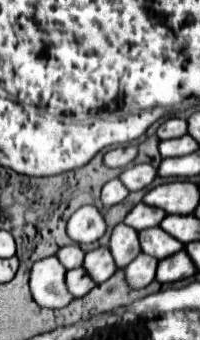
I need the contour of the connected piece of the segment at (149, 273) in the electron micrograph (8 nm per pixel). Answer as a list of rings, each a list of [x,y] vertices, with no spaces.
[[[139,253],[133,263],[129,263],[123,271],[125,271],[125,281],[131,289],[143,289],[147,287],[153,279],[155,279],[155,269],[157,269],[157,259]]]

